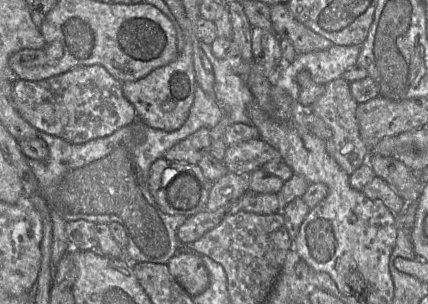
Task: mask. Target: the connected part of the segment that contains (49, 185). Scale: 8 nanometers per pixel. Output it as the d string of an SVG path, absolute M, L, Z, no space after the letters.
M196 83L195 98L185 123L177 130L167 132L148 127L145 130L145 140L141 144L134 143L129 125L118 129L107 137L97 138L82 144L74 144L62 138L38 131L38 138L46 143L49 155L43 161L32 160L27 157L28 165L33 171L39 191L51 211L57 212L66 222L86 220L92 223L109 224L120 223L127 232L128 244L124 249L124 256L131 264L151 262L167 264L180 246L177 237L179 226L185 223L187 216L168 215L162 212L153 198L148 185L150 167L154 161L163 158L166 151L178 142L187 138L200 128L214 128L223 117L223 111L215 97L207 95Z

